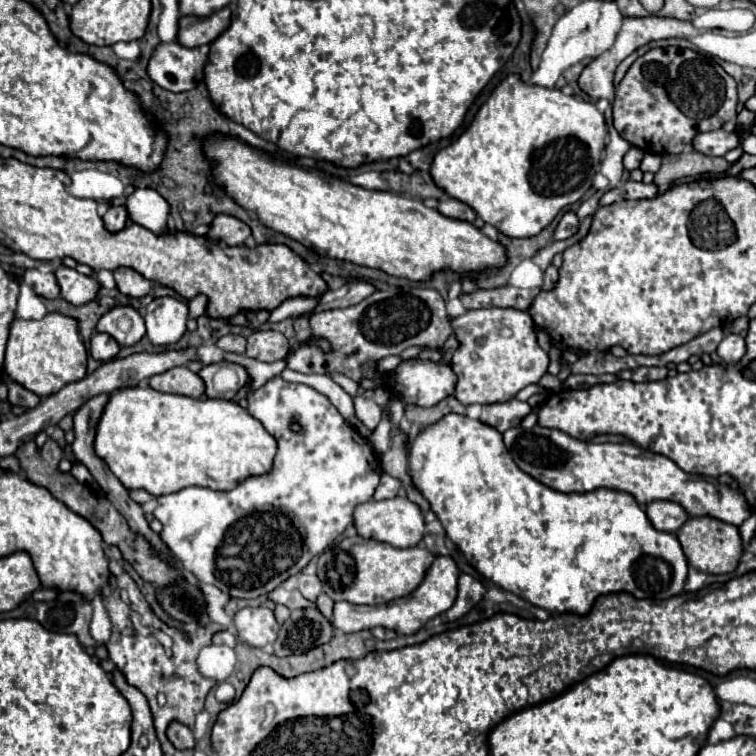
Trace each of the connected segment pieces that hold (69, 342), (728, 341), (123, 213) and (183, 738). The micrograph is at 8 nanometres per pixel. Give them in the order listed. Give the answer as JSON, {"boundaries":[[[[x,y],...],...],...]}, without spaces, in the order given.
{"boundaries":[[[[47,313],[39,321],[15,319],[5,351],[5,371],[39,397],[49,397],[65,385],[81,381],[87,373],[87,349],[79,337],[77,319],[63,313]]],[[[727,335],[719,347],[717,347],[717,355],[723,363],[737,363],[743,355],[745,355],[745,341],[741,335]]],[[[109,205],[105,215],[103,215],[103,221],[105,221],[105,227],[109,231],[121,231],[125,225],[127,225],[127,219],[129,219],[129,213],[127,213],[127,207],[125,205]]],[[[171,721],[169,723],[167,737],[177,749],[193,749],[195,747],[195,739],[193,739],[191,729],[187,725],[179,723],[179,721]]]]}

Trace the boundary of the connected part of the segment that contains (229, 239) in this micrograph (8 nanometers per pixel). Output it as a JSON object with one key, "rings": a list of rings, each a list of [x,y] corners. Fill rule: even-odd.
{"rings":[[[219,215],[211,223],[211,231],[207,233],[209,239],[213,241],[223,241],[227,245],[243,245],[247,237],[251,235],[249,225],[239,221],[233,215]]]}

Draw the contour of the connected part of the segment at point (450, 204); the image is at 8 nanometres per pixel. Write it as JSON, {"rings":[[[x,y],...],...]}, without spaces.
{"rings":[[[453,197],[439,201],[437,211],[441,211],[445,217],[461,219],[461,221],[469,221],[469,223],[473,223],[473,221],[475,221],[475,217],[477,217],[477,215],[475,215],[475,211],[473,211],[469,205],[461,203],[459,199],[453,199]]]}

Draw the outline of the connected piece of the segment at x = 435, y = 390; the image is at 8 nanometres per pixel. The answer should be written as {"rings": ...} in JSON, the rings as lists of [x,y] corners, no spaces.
{"rings":[[[421,359],[401,361],[389,375],[393,379],[393,391],[407,405],[433,407],[441,399],[453,395],[457,375],[449,365]]]}

